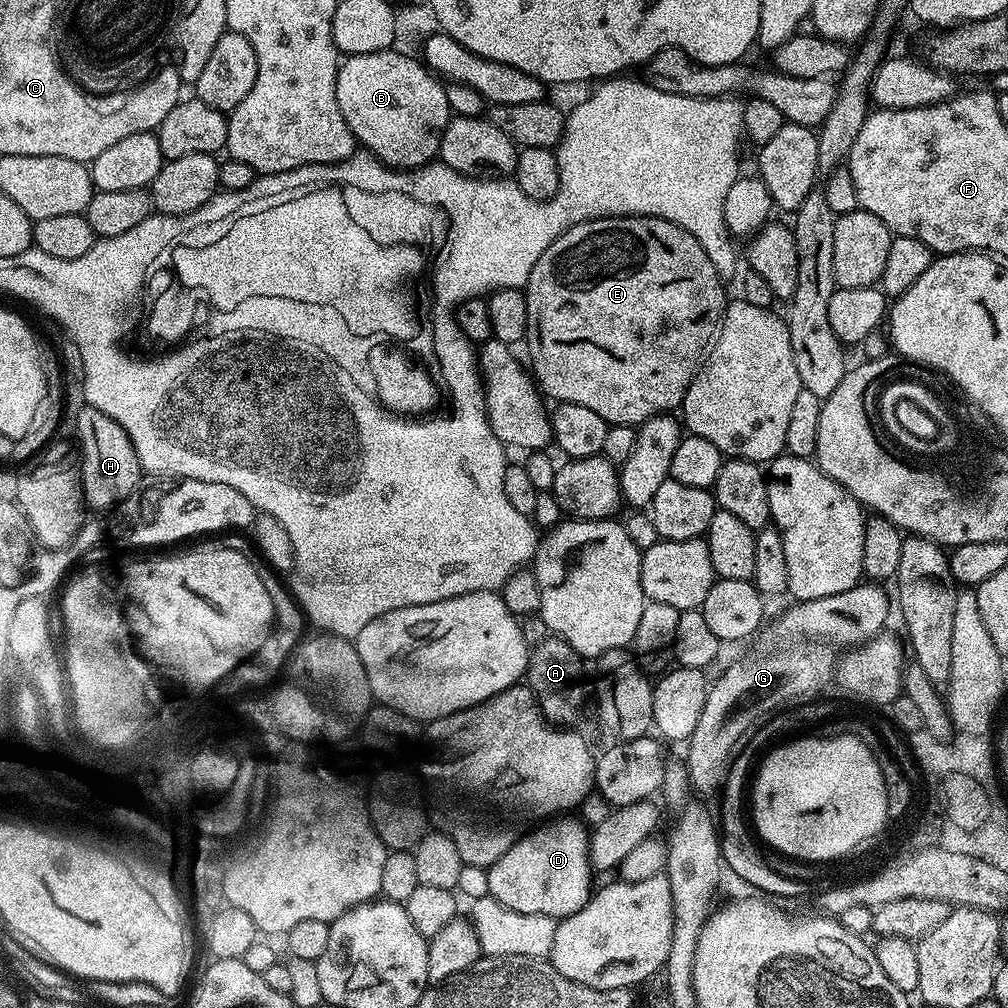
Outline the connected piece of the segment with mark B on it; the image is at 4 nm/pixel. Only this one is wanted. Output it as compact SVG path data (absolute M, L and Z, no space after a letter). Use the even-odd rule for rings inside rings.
M395 50L341 59L336 69L336 97L338 110L342 110L342 118L346 118L357 145L397 170L415 170L433 163L440 154L442 134L454 116L445 85L415 55Z

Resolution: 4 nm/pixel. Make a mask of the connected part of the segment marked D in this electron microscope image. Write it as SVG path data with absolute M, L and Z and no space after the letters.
M552 818L531 830L488 869L488 895L523 914L552 916L557 922L573 916L592 897L594 869L588 861L589 829L579 819Z

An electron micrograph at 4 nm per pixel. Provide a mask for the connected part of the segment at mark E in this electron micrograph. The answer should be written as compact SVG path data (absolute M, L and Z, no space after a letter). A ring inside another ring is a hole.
M605 216L603 220L582 222L561 234L546 250L546 254L542 254L538 262L534 262L534 270L530 270L530 278L523 289L528 311L526 345L528 344L528 352L532 355L531 375L549 401L561 404L578 402L578 406L586 406L589 410L596 411L610 426L639 426L650 418L671 413L683 405L686 390L699 372L720 327L726 307L723 287L725 285L716 272L714 262L710 262L706 250L702 250L700 243L689 232L682 230L682 226L674 226L674 222L666 222L653 216Z

